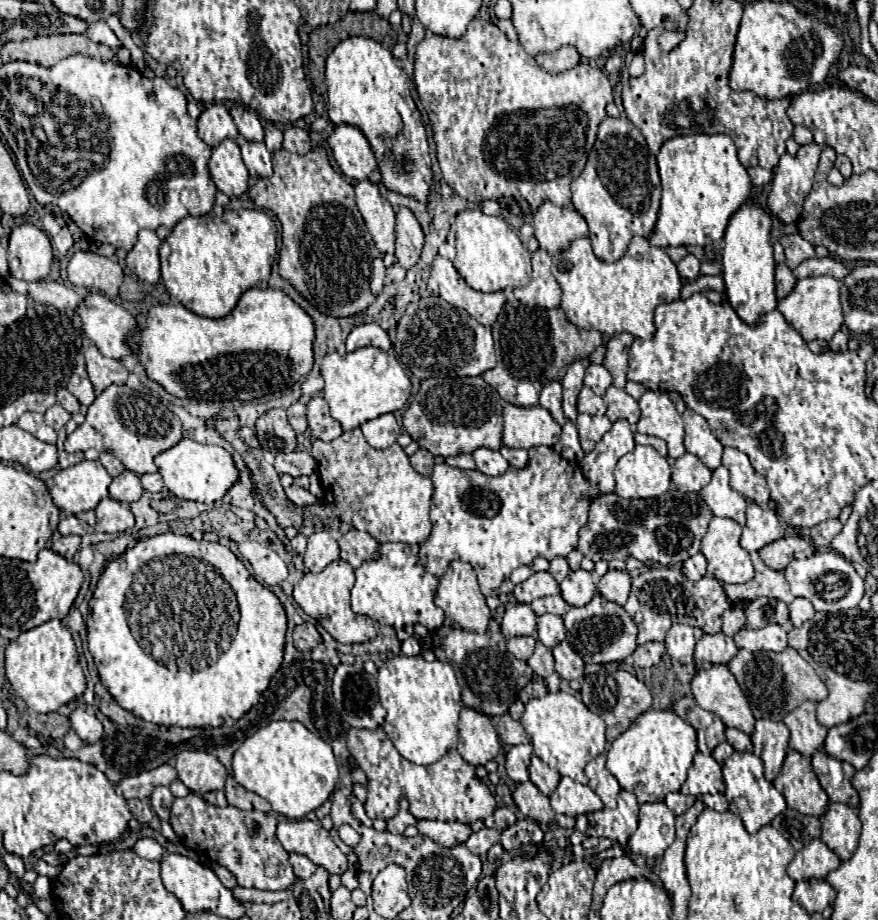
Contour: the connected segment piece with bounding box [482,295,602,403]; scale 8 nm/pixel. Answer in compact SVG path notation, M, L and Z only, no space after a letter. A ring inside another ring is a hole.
M512 295L504 305L500 317L492 325L492 335L496 341L496 357L498 363L494 369L486 371L482 377L488 381L504 401L516 401L516 387L522 381L546 385L554 379L562 379L564 371L574 359L590 355L598 345L602 345L602 333L586 331L572 325L562 309L548 311L548 309L530 309L516 301ZM554 337L554 345L552 345Z

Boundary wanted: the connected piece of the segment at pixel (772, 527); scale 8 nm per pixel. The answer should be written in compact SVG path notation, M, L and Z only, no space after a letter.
M748 503L746 525L740 537L740 545L746 551L760 551L764 545L784 537L786 529L778 521L774 509L762 509L756 503Z

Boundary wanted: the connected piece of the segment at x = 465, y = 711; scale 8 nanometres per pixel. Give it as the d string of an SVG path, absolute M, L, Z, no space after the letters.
M462 707L458 733L458 753L474 767L486 765L500 751L500 739L490 717L476 709Z

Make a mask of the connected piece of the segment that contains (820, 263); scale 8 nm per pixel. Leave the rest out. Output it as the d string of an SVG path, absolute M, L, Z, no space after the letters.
M830 255L828 257L812 257L794 269L794 275L798 279L812 277L812 275L832 275L836 279L844 279L848 273L850 273L850 269L842 261L838 261Z

